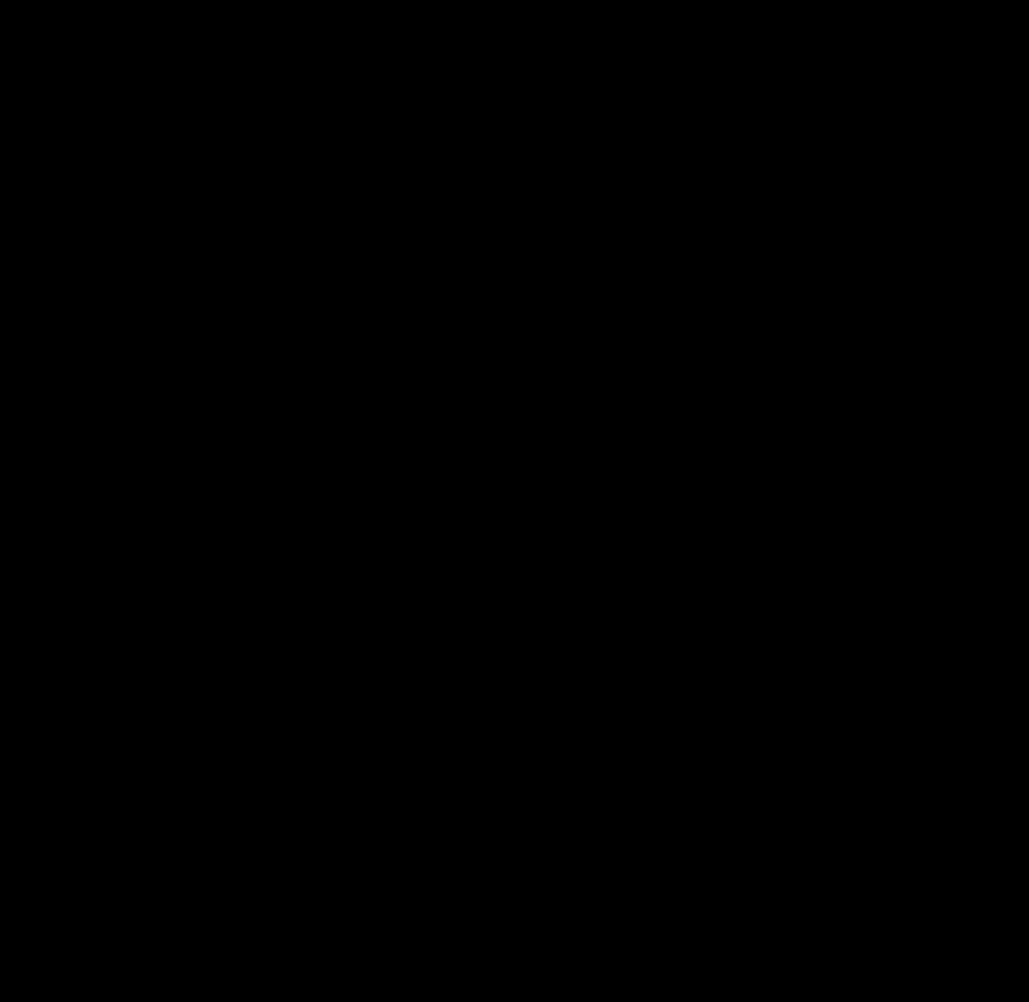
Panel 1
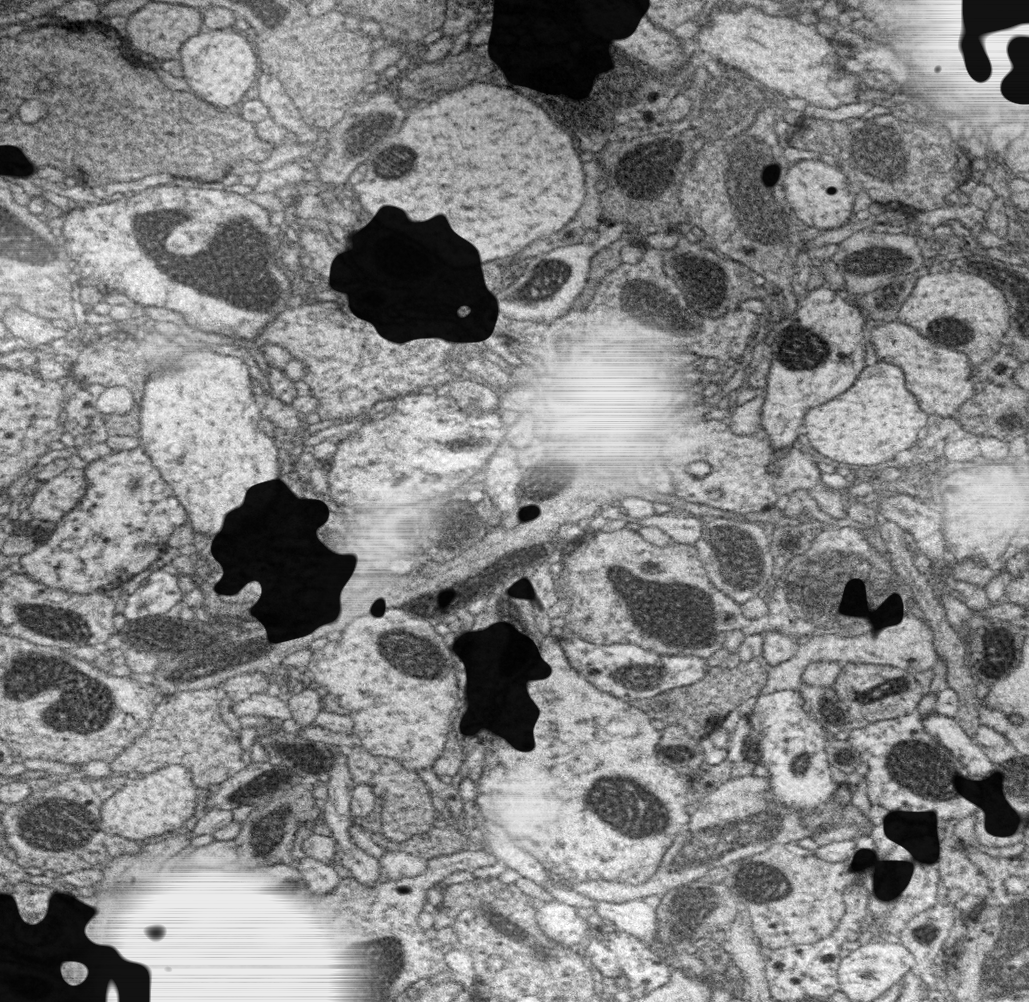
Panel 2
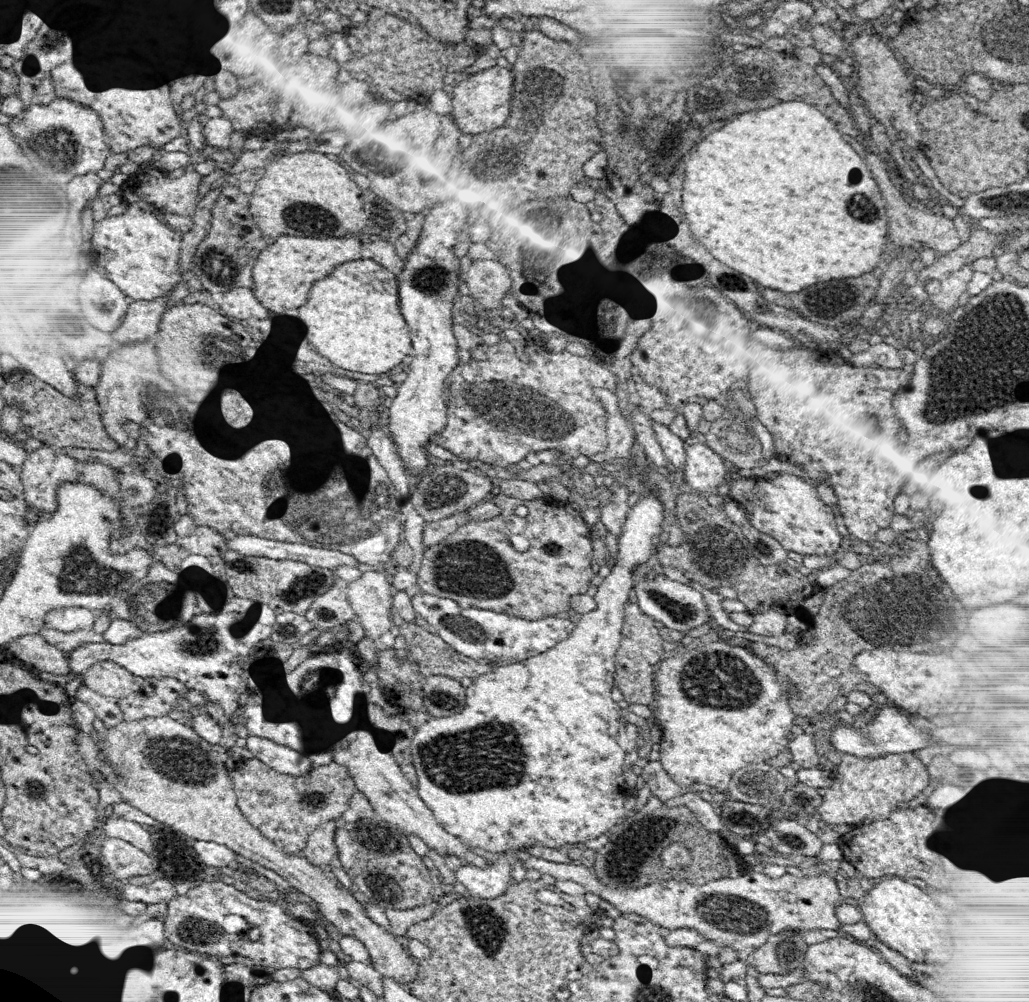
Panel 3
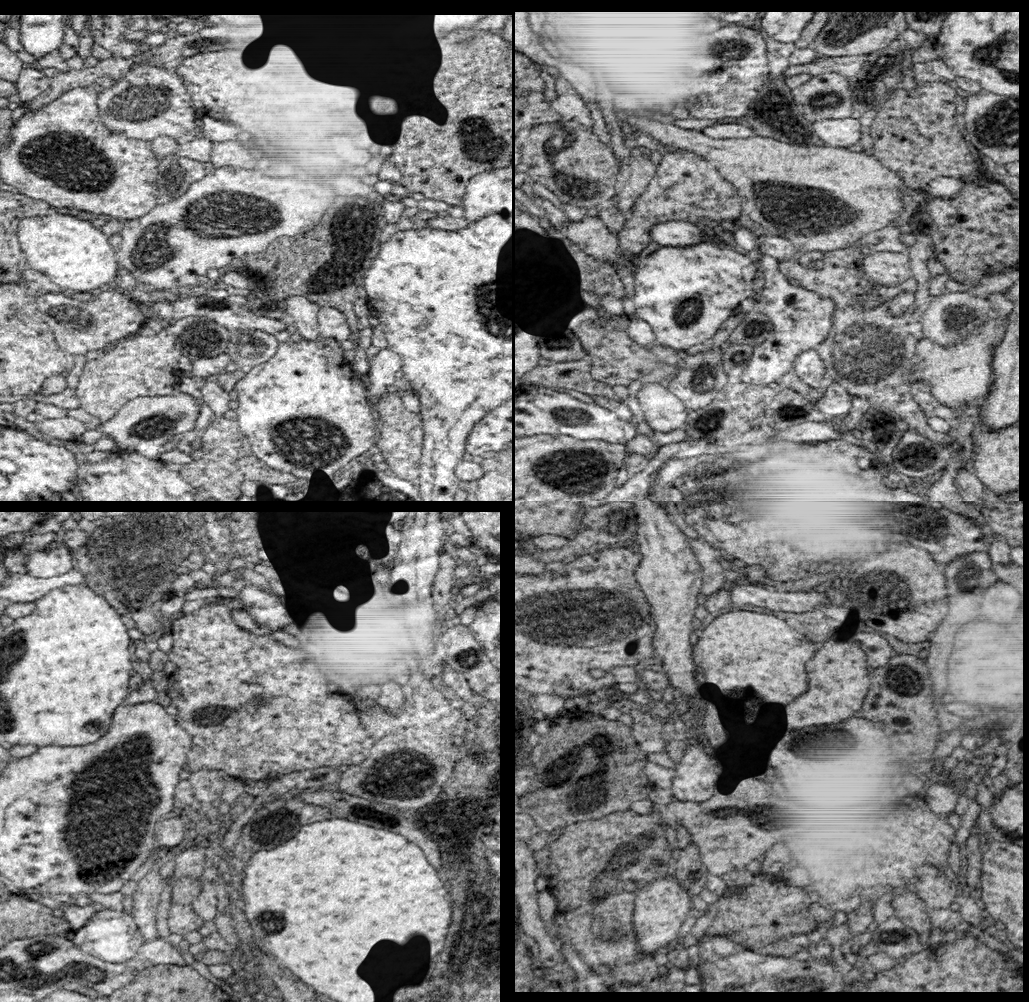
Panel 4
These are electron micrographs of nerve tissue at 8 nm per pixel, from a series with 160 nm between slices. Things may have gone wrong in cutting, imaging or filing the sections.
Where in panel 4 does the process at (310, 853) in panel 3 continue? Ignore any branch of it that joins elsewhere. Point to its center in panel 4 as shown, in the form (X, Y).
(643, 170)

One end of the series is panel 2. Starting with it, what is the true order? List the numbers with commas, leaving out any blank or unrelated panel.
2, 3, 4

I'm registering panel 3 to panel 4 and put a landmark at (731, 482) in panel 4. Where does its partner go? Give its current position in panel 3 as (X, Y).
(324, 514)

